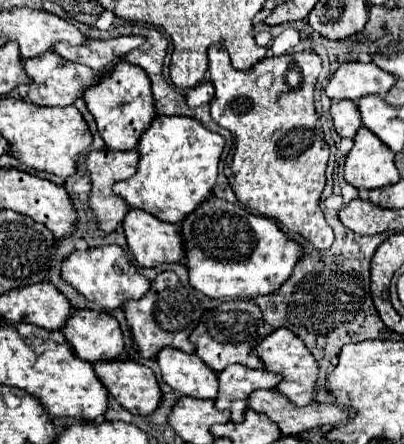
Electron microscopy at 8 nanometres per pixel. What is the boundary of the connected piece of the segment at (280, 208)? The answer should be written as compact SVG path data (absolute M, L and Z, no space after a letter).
M216 44L216 46L210 46L208 48L208 60L210 60L210 78L212 78L212 84L216 88L216 94L214 98L210 100L210 112L212 112L212 118L226 130L232 132L232 138L234 138L234 160L232 160L232 166L230 166L230 176L228 176L228 182L230 182L230 188L234 190L236 198L240 204L244 204L246 208L266 216L266 218L272 218L276 222L280 222L286 230L294 232L294 234L300 234L302 238L306 238L310 244L314 244L314 248L318 250L328 250L334 242L334 234L332 234L332 228L326 224L324 220L324 214L322 214L322 208L320 208L320 194L324 190L324 184L326 184L326 162L328 162L328 144L324 142L324 136L322 136L322 130L318 128L318 116L316 116L316 110L314 110L314 84L316 84L316 78L320 74L320 68L322 68L322 62L318 58L318 54L314 52L300 52L300 54L284 54L284 56L266 56L262 58L252 70L248 72L242 72L242 70L236 70L232 64L230 64L230 58L228 58L228 52Z

